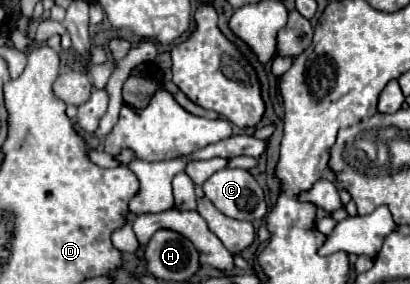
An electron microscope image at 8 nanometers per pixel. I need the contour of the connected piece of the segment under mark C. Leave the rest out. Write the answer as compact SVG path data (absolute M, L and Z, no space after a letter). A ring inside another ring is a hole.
M220 169L202 185L202 189L226 217L256 221L268 213L264 191L246 169Z

